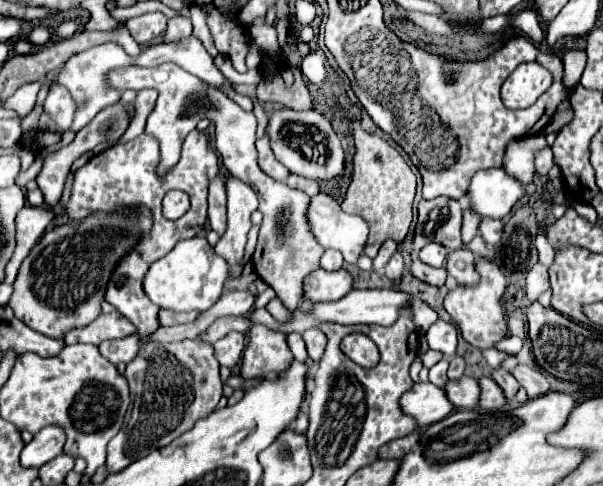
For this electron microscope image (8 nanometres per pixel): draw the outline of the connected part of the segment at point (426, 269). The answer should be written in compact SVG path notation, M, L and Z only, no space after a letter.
M419 259L413 261L411 273L413 273L417 279L421 279L421 281L425 281L425 283L429 283L429 285L443 285L443 283L445 283L445 277L447 277L447 271L445 271L443 267L441 267L441 269L429 267L429 265L425 265L425 263L419 261Z

